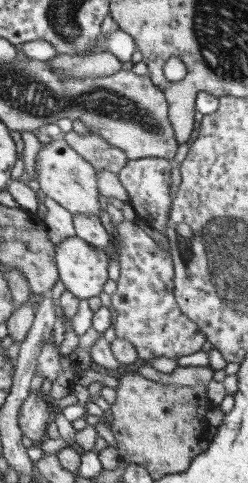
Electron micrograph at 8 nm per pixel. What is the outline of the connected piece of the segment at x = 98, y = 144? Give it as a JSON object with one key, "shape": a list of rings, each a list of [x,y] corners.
{"shape":[[[71,130],[64,133],[62,137],[78,155],[89,161],[97,171],[103,169],[118,174],[129,162],[123,149],[109,144],[99,133],[88,131],[81,134]]]}

